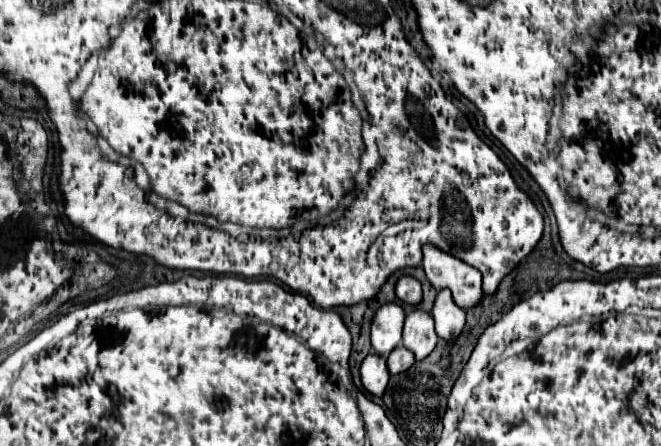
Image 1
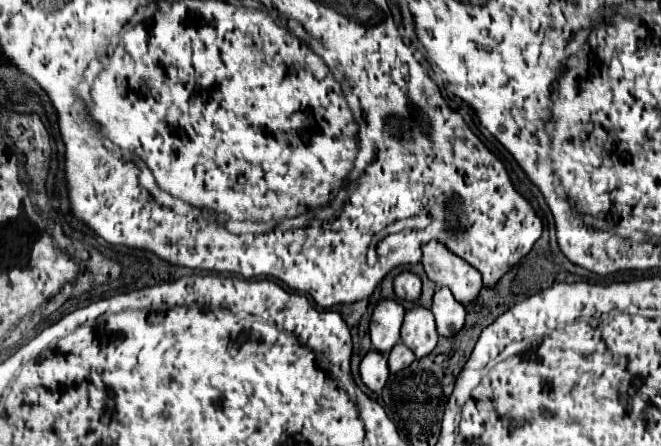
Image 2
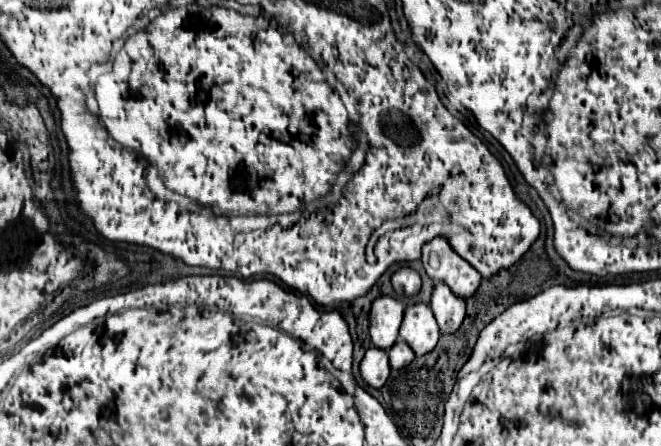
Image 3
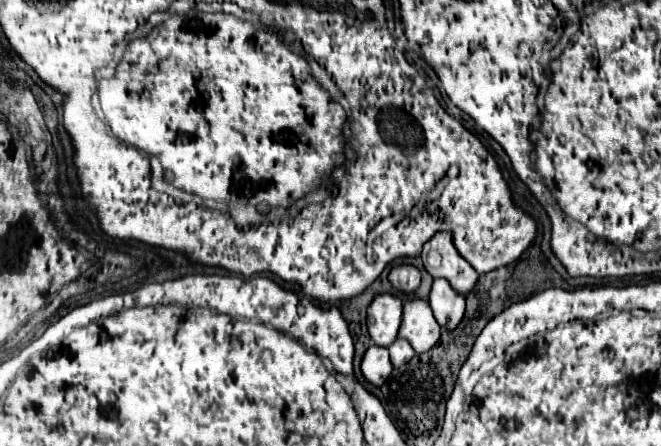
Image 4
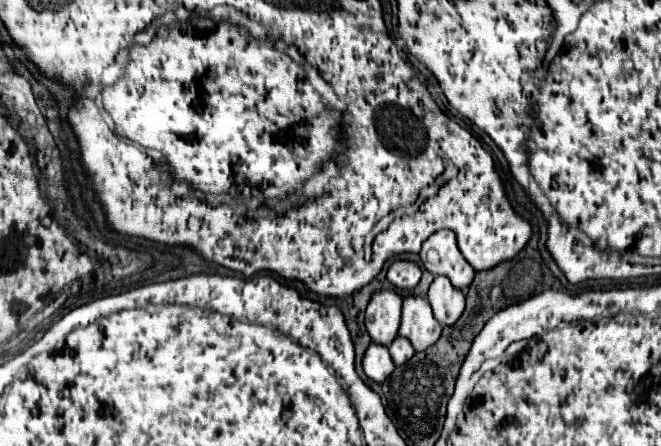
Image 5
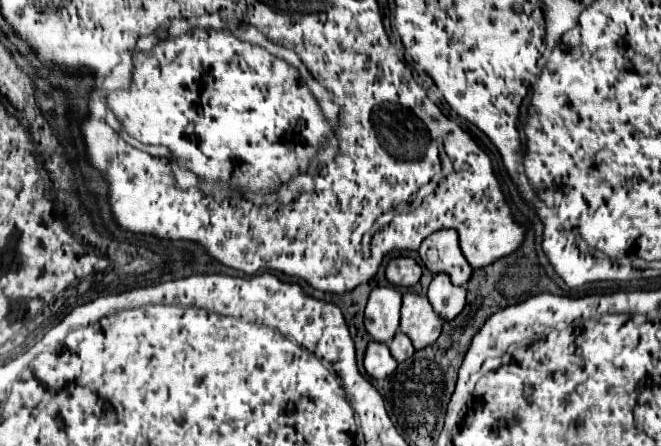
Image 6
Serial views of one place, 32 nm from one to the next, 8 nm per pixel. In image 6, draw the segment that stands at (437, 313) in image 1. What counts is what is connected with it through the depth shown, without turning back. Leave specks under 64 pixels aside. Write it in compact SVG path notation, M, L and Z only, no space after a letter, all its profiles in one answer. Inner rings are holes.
M436 274L428 288L428 300L434 312L438 312L438 316L448 322L462 312L466 304L466 292L464 288L454 286L446 274Z

